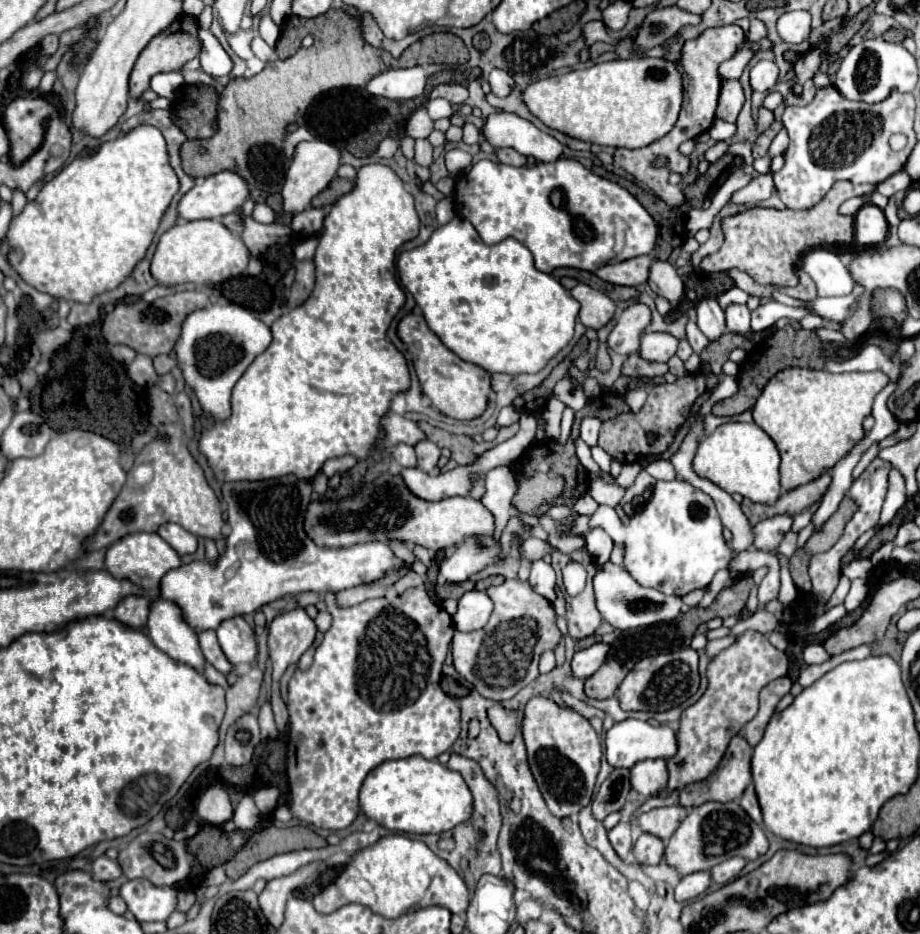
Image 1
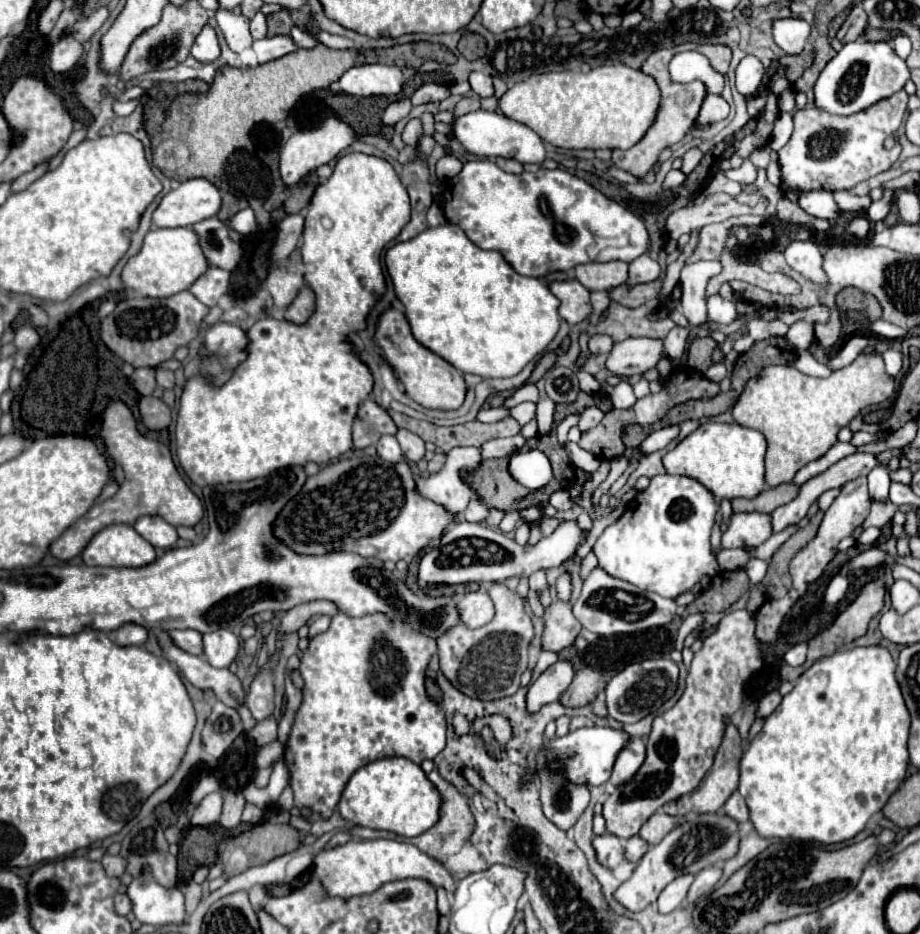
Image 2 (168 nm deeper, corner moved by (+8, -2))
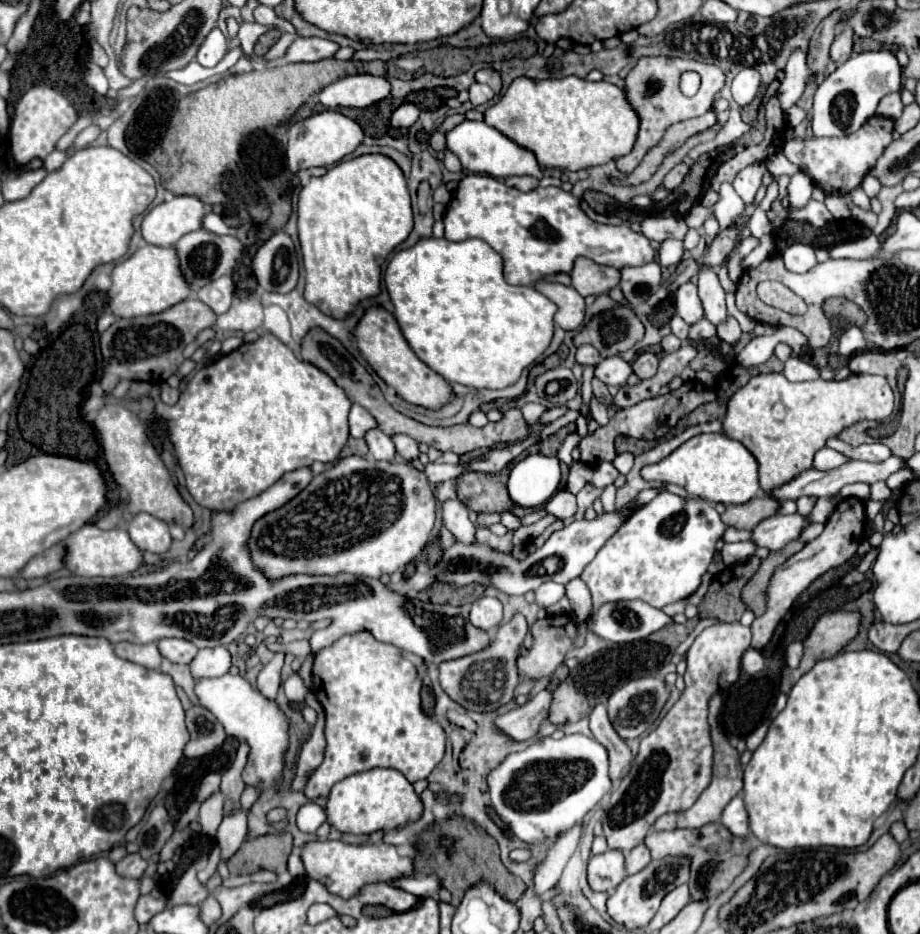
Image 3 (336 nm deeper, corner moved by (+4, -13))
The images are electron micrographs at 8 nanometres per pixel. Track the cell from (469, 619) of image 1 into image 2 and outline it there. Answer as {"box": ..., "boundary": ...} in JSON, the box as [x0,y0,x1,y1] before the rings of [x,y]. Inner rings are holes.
{"box":[457,589,495,629],"boundary":[[[479,589],[475,593],[465,593],[463,599],[457,603],[457,607],[461,613],[461,621],[471,629],[489,623],[495,615],[495,607],[491,603],[491,597],[483,589]]]}

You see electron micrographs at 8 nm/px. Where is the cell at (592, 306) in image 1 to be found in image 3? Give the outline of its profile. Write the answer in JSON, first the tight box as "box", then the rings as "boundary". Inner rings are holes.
{"box":[535,282,585,330],"boundary":[[[537,282],[535,288],[545,294],[551,302],[557,304],[555,324],[563,330],[577,330],[585,318],[585,298],[571,286],[553,284],[553,282]]]}

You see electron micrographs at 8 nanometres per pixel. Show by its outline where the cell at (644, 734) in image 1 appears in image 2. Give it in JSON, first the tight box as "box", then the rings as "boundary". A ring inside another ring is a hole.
{"box":[539,725,629,785],"boundary":[[[597,725],[581,727],[575,731],[569,731],[563,737],[553,737],[547,743],[543,743],[539,757],[543,759],[543,763],[547,763],[547,767],[551,767],[551,773],[561,773],[569,783],[601,785],[611,777],[615,757],[627,741],[629,741],[629,735],[625,731],[617,731],[611,727],[597,727]]]}

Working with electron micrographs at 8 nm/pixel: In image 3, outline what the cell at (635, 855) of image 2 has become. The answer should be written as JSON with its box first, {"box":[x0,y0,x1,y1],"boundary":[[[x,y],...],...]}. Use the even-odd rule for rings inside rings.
{"box":[625,844,651,874],"boundary":[[[639,844],[635,846],[627,856],[625,856],[625,868],[629,874],[635,874],[639,870],[643,870],[647,866],[647,862],[651,862],[651,856],[649,856],[649,850],[645,844]]]}

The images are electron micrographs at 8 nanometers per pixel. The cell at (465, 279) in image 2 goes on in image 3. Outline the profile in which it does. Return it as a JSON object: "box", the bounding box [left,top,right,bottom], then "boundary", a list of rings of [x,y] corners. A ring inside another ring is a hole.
{"box":[383,238,557,388],"boundary":[[[423,238],[419,240],[413,248],[407,248],[407,250],[399,250],[389,266],[387,266],[384,275],[383,282],[387,290],[389,290],[389,296],[391,296],[391,302],[395,306],[395,318],[401,326],[401,332],[405,336],[405,340],[409,342],[409,346],[413,348],[413,352],[431,368],[435,370],[437,374],[441,374],[447,382],[459,382],[459,384],[465,384],[469,388],[507,388],[511,384],[515,384],[521,376],[521,372],[529,366],[535,364],[535,360],[547,350],[547,346],[551,344],[551,338],[553,338],[553,332],[555,332],[555,324],[553,324],[553,316],[557,312],[557,306],[547,298],[543,296],[541,292],[537,292],[535,288],[531,286],[513,286],[513,284],[507,284],[505,278],[503,278],[503,258],[491,250],[491,246],[487,246],[487,242],[479,240],[479,238],[471,238],[471,240],[463,240],[463,242],[449,242],[445,238]]]}

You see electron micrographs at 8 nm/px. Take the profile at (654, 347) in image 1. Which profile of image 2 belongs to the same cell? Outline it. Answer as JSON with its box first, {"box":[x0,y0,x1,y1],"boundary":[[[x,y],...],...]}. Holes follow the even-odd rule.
{"box":[605,339,663,375],"boundary":[[[625,339],[615,343],[607,355],[605,367],[613,375],[641,375],[655,367],[663,355],[663,341],[659,339]]]}

